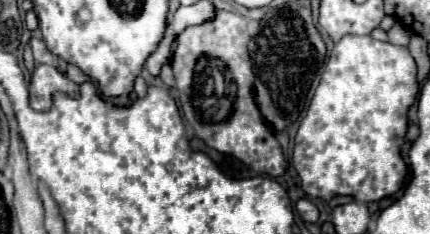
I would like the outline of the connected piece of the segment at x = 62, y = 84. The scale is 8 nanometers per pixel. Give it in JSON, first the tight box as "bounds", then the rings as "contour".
{"bounds":[29,64,79,112],"contour":[[[39,64],[33,74],[31,74],[31,84],[29,84],[29,104],[33,110],[43,112],[51,108],[51,94],[53,92],[65,92],[69,96],[79,94],[79,84],[71,82],[65,74],[61,74],[55,66],[49,64]]]}

